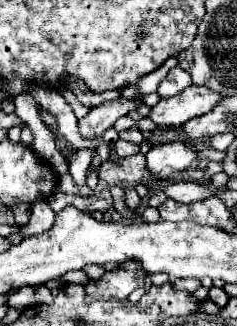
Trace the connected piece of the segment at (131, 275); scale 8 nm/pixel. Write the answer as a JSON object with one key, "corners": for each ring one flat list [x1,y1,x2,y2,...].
{"corners":[[126,261,118,271,106,273,98,281,90,281,86,289,86,301,90,299,126,299,134,289,144,285,146,271,136,261]]}

